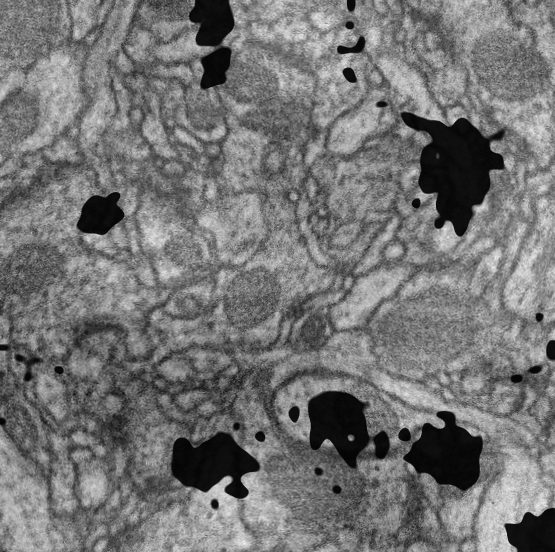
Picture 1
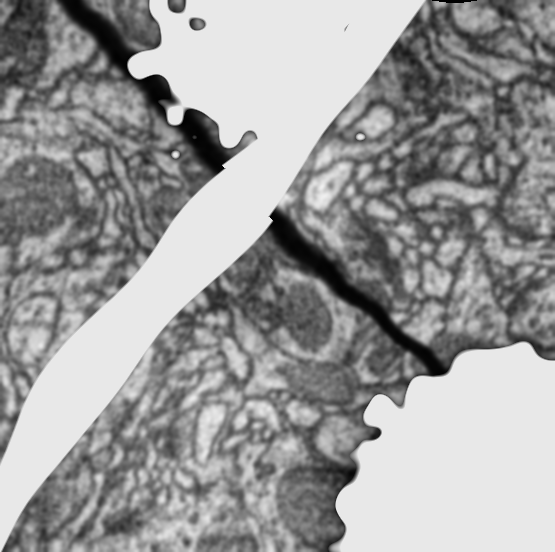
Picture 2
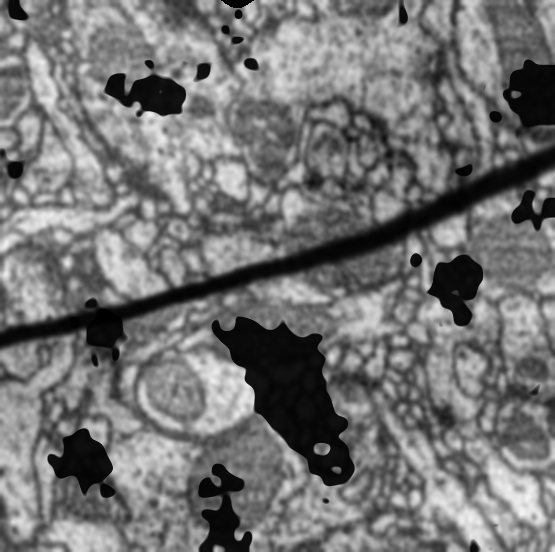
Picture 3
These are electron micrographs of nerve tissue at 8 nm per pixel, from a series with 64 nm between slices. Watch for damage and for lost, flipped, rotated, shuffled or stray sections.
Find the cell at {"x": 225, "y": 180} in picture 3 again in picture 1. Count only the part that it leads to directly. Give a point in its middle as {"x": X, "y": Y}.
{"x": 373, "y": 117}

